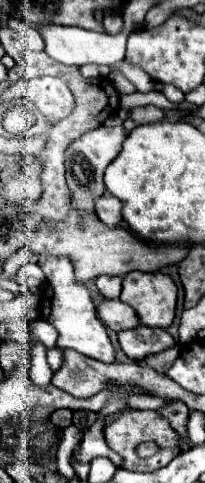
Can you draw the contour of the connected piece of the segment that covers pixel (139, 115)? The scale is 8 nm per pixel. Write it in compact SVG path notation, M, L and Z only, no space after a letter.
M144 106L144 108L134 108L128 116L128 120L124 122L124 128L126 132L130 132L132 128L140 126L140 124L148 124L148 122L158 122L158 120L164 120L166 112L156 108L156 106Z

